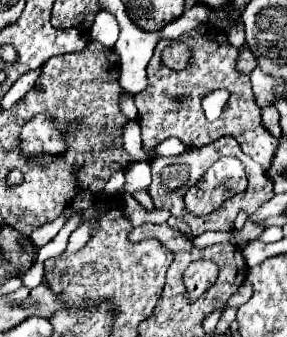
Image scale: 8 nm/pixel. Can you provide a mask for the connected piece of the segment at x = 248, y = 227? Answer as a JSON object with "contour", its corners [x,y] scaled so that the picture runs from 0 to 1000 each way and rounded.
{"contour":[[[861,656],[854,668],[847,668],[847,680],[840,685],[826,685],[826,680],[812,680],[805,685],[812,691],[812,709],[805,709],[805,721],[833,721],[833,715],[847,715],[847,709],[868,709],[868,715],[889,715],[902,697],[909,697],[909,674],[895,674],[895,668],[882,668],[875,656]]]}

